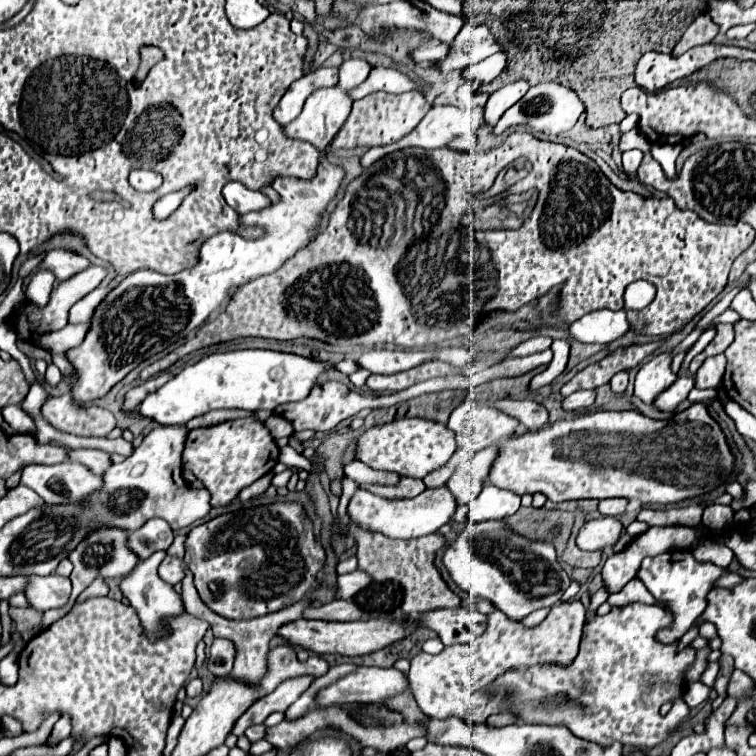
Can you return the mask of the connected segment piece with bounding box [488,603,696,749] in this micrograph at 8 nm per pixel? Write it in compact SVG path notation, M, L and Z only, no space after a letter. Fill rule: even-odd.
M628 603L624 607L612 607L606 615L594 615L582 629L582 641L580 651L576 659L570 665L558 665L558 663L540 663L520 669L510 669L502 673L488 691L510 691L504 697L506 713L512 713L518 717L518 721L524 723L542 723L542 725L564 725L568 727L576 737L600 743L600 745L612 745L614 741L620 741L622 745L632 745L636 749L652 749L660 743L664 743L678 725L690 715L690 707L684 701L686 691L686 669L696 661L696 649L692 645L686 645L684 649L676 651L680 639L674 643L660 643L658 631L670 627L674 623L674 615L654 603ZM664 703L672 703L672 709L666 717L660 715L660 707Z

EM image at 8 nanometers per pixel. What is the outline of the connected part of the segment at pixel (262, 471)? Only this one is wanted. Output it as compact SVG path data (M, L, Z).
M256 417L234 419L188 431L182 451L182 467L204 483L204 487L212 493L212 507L218 507L228 505L240 493L240 489L270 473L278 461L278 453L280 449L264 421Z

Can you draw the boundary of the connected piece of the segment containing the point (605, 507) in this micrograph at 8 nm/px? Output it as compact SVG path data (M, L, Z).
M610 497L598 503L598 511L608 517L620 517L626 511L626 507L628 507L628 499L624 497Z

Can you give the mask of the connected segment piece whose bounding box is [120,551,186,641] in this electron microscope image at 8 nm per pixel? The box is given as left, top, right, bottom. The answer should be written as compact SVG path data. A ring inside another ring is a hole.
M166 551L152 553L148 559L140 561L140 565L136 565L136 569L128 577L124 577L124 581L120 583L124 597L136 609L140 623L142 623L142 629L144 629L144 635L150 641L158 641L160 637L164 637L168 617L178 617L178 615L186 613L180 593L176 593L176 589L170 583L166 583L164 579L160 579L160 575L158 575L158 567L160 567L164 557L166 557Z

